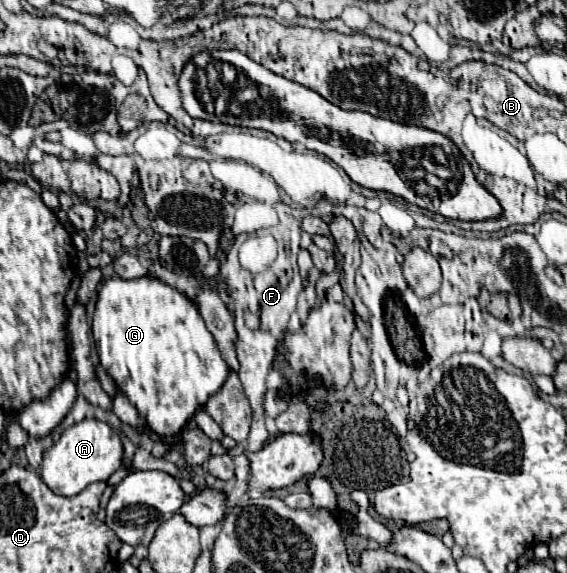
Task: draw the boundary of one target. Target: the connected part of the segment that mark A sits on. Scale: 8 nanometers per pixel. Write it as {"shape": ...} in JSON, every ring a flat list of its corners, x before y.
{"shape":[[84,419,72,427,68,427,58,443,44,453,40,475,44,483,56,495,78,495,86,485,94,481,106,481,114,471,122,467,122,439,116,429,98,419]]}

